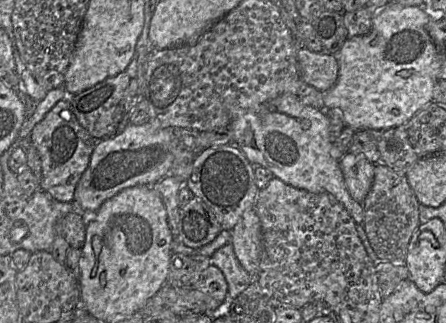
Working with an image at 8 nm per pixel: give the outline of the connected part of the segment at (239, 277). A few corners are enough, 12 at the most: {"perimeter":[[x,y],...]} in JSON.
{"perimeter":[[231,242],[208,263],[218,267],[237,298],[252,277],[237,259]]}

